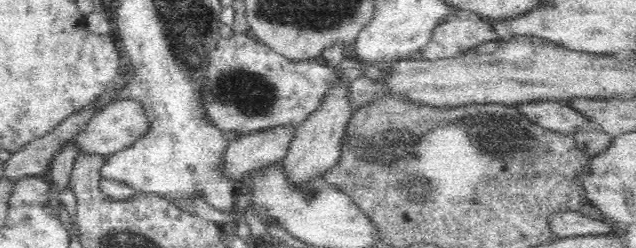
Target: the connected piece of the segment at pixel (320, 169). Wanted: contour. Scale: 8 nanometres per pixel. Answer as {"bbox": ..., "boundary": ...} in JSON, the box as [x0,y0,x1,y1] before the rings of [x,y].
{"bbox":[282,82,353,186],"boundary":[[[340,82],[326,96],[326,101],[306,121],[300,125],[286,157],[282,161],[282,172],[286,176],[286,184],[301,186],[309,184],[327,174],[340,159],[345,131],[353,116],[352,103],[348,97],[348,82]]]}

